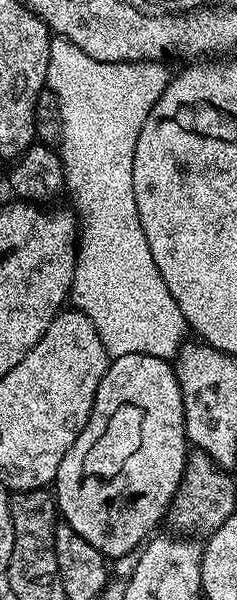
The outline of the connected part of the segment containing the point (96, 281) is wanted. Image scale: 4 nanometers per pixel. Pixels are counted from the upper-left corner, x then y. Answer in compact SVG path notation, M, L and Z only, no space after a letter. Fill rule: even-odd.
M60 38L50 39L49 42L49 79L48 91L55 94L55 98L61 107L61 142L59 151L61 165L65 171L65 186L67 196L73 199L72 207L79 221L79 247L77 249L77 265L75 266L75 278L69 291L71 304L78 312L82 312L87 318L91 318L91 326L99 334L99 342L107 350L110 358L123 354L151 354L155 358L163 358L172 361L181 349L186 339L187 325L175 298L171 298L171 290L167 290L167 282L163 282L163 274L159 274L159 266L155 266L155 258L151 258L151 246L147 246L147 234L143 234L143 222L139 222L139 206L135 206L135 186L133 185L133 167L135 166L135 142L139 142L139 130L143 130L143 122L147 122L147 114L159 102L165 87L169 85L171 72L165 69L166 65L152 60L130 60L127 64L108 64L107 62L95 62L83 50Z

